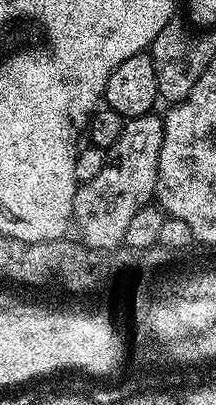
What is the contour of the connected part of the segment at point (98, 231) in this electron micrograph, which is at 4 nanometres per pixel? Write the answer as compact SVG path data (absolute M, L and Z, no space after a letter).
M160 112L144 113L126 120L123 135L105 154L103 171L84 182L73 200L76 236L90 249L116 249L124 242L131 219L154 200L159 171L159 147L163 147L163 117Z

